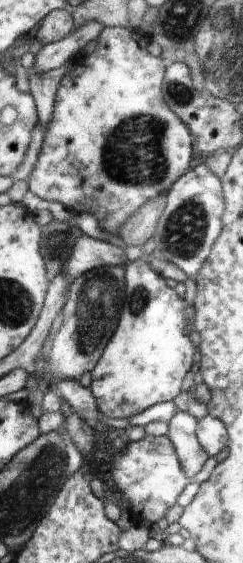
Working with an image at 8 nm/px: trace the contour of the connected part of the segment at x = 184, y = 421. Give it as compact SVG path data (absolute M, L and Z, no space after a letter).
M177 412L169 426L167 437L172 441L190 480L193 480L208 460L208 453L197 439L198 420L188 412Z

